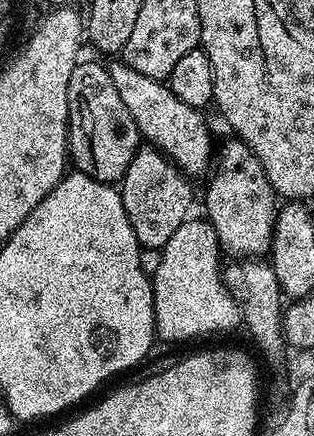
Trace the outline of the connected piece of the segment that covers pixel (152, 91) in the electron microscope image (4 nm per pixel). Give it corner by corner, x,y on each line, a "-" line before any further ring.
124,61
109,64
112,85
116,85
116,93
120,93
120,101
128,105
128,113
132,113
132,121
136,121
139,136
149,146
157,147
163,155
174,160
174,166
187,176
205,176
212,167
212,156
216,151
216,143
210,140
210,127
201,110
192,105
184,105
176,93
172,93
163,80
144,77
137,69
132,69

